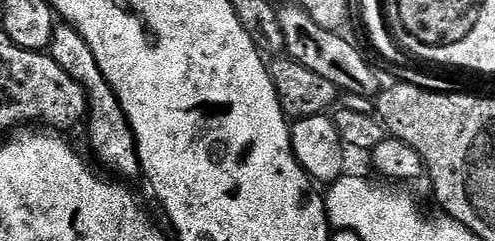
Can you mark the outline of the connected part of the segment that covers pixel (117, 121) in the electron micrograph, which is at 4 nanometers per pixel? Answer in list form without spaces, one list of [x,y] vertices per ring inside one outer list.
[[[74,31],[67,32],[64,36],[55,34],[49,47],[50,55],[63,67],[71,77],[82,84],[89,97],[89,111],[85,117],[87,132],[91,135],[91,148],[111,168],[116,168],[123,176],[140,175],[139,142],[135,138],[135,132],[127,120],[125,110],[121,106],[115,89],[109,86],[109,82],[103,77],[103,71],[97,66],[95,56],[91,52],[90,45],[83,36]]]

